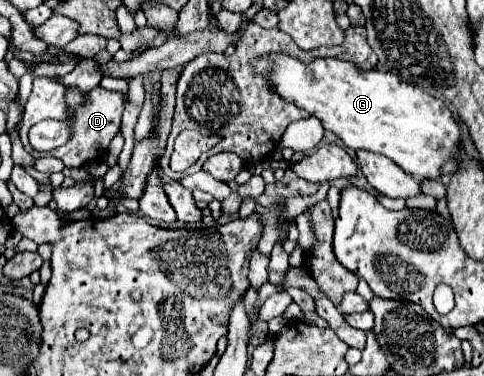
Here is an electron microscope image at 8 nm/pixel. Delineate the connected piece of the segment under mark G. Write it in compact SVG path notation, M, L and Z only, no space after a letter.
M285 54L257 60L253 62L253 70L259 74L271 72L271 84L285 100L295 102L319 118L347 148L359 150L357 162L367 182L383 196L403 200L419 196L419 180L439 180L443 176L441 166L459 152L461 128L447 104L417 86L401 82L395 74L379 70L355 72L351 62L335 58L317 58L311 64L303 64Z

